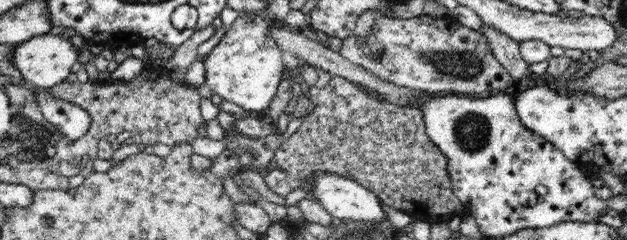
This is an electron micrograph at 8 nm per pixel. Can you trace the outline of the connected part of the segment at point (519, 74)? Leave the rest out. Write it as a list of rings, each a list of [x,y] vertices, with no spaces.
[[[491,27],[484,28],[484,35],[496,59],[507,69],[513,82],[519,84],[523,78],[534,78],[528,62],[519,52],[519,42]]]

